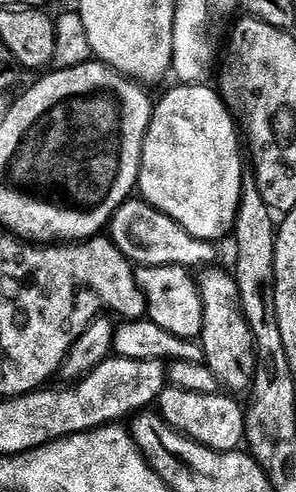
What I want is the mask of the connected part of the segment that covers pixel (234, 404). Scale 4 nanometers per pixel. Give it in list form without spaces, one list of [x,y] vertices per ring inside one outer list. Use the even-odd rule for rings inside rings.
[[[166,387],[157,398],[155,405],[159,415],[175,431],[185,437],[195,439],[195,443],[203,443],[203,447],[211,447],[215,451],[231,453],[242,448],[246,440],[245,423],[246,410],[236,396],[226,395],[224,392],[203,395],[199,391],[189,391],[178,387]]]

